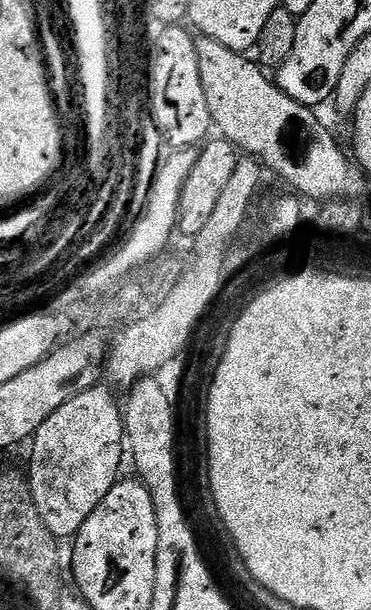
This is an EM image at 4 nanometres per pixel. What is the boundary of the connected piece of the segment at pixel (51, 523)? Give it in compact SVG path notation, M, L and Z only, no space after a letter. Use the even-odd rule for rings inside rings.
M97 385L76 395L33 435L28 493L41 522L59 540L75 538L90 513L119 482L126 440L123 410L112 394L111 388Z

